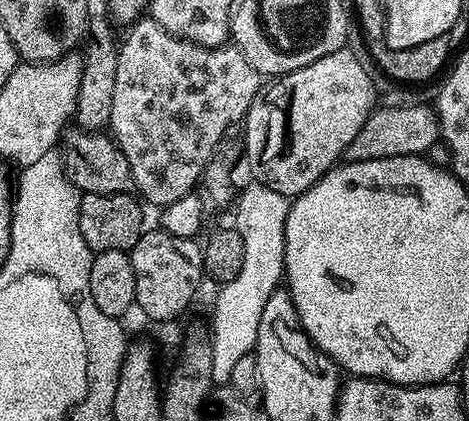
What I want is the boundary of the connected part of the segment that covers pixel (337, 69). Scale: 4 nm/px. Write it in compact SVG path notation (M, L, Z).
M344 49L339 52L331 52L331 56L323 56L295 72L280 75L276 80L270 81L273 83L270 86L268 83L261 93L254 98L243 119L243 127L245 126L245 154L249 157L249 162L253 165L254 172L257 173L255 174L256 181L261 182L277 193L281 193L288 200L292 200L297 195L307 192L307 188L314 186L326 172L338 165L342 161L343 155L348 151L351 140L355 140L355 136L359 136L359 128L363 128L363 124L375 109L375 103L373 103L373 77L374 75L370 71L364 69L355 60L350 50Z

